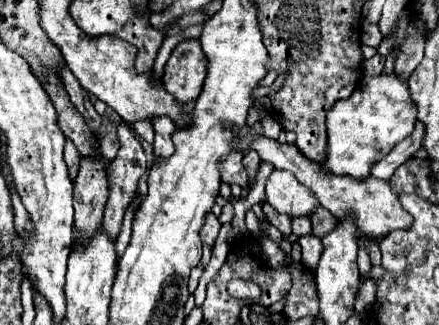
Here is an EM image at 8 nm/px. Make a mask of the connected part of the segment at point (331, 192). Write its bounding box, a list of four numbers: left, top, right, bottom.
[233,126,413,238]

